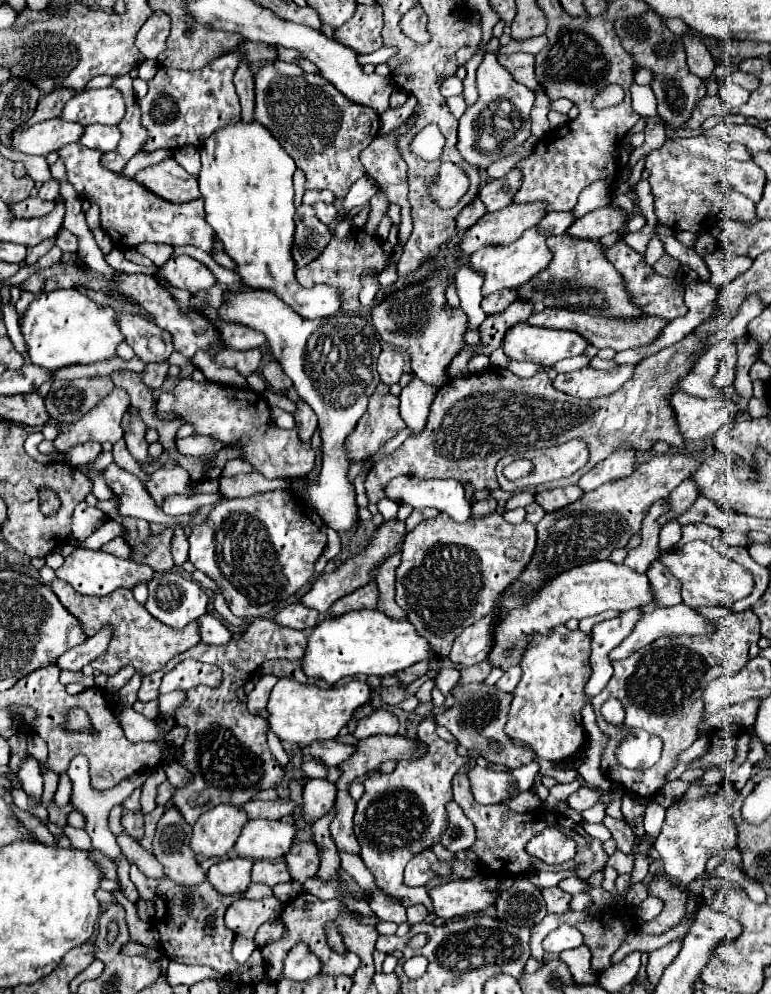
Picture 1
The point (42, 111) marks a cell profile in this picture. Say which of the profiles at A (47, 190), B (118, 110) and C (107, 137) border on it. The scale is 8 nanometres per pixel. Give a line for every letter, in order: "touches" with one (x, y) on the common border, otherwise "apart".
A: apart
B: touches (64, 104)
C: apart

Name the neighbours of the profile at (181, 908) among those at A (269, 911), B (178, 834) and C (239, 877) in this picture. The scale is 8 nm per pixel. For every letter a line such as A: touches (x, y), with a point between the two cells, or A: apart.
A: touches (228, 927)
B: touches (183, 884)
C: touches (214, 887)

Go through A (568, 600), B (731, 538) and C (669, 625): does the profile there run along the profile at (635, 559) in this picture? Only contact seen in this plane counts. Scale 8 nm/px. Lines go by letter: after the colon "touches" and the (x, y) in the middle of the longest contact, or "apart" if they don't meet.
A: touches (632, 568)
B: apart
C: apart

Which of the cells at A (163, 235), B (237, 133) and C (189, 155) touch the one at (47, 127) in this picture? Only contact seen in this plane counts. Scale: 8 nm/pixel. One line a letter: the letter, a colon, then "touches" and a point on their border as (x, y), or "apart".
A: touches (67, 144)
B: apart
C: apart

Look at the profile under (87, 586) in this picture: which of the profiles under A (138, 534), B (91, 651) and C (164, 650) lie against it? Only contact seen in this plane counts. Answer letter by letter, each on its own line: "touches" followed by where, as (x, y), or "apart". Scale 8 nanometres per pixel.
A: touches (143, 564)
B: apart
C: touches (91, 594)

